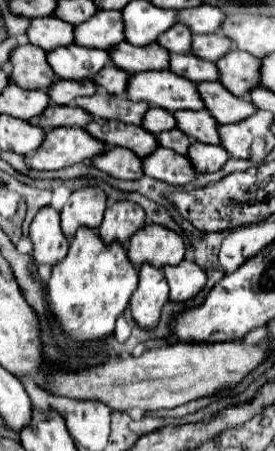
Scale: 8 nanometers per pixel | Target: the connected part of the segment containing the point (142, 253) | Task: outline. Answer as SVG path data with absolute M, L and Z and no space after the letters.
M147 223L133 233L127 243L127 255L135 267L149 261L155 267L177 265L185 255L185 243L181 235L157 223Z

